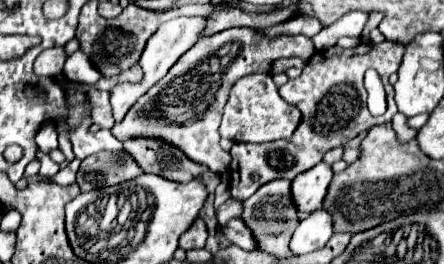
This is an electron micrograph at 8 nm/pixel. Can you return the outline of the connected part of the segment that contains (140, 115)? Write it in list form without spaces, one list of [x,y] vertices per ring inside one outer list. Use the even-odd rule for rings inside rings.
[[[233,27],[215,35],[203,37],[167,71],[167,75],[153,85],[127,111],[125,119],[117,123],[111,133],[125,141],[135,137],[161,139],[181,149],[195,163],[207,165],[211,171],[225,173],[229,167],[229,153],[219,145],[219,125],[223,105],[229,89],[237,79],[251,73],[269,73],[269,67],[279,57],[310,59],[315,51],[312,39],[297,35],[293,39],[257,39],[251,29]]]

